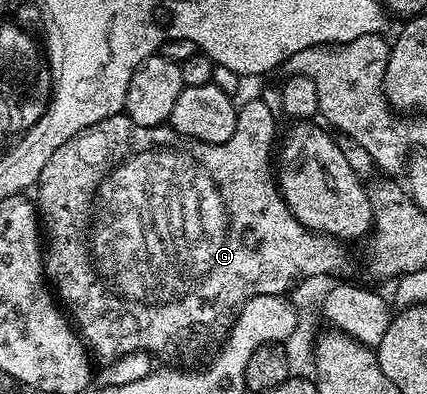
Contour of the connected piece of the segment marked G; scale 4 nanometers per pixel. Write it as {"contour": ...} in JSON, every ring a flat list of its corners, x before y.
{"contour":[[251,100,247,105,242,105,238,109,236,132,228,141,220,144,187,139,170,126,137,126,137,122,133,122,126,114,110,116,69,138,69,142,65,142,61,150,55,151,49,162,45,162,45,170,41,170,37,185,37,211,45,233,45,275,58,303,65,309,75,331,86,344,88,353,100,365,109,364,134,352,147,352,155,358,164,356,167,359,164,361,174,362,179,366,194,365,191,364,194,360,202,361,227,339,231,327,235,325,235,317,239,315,243,304,249,302,249,298,257,298,261,294,282,296,310,275,335,276,346,266,344,245,331,236,323,236,297,222,297,218,287,208,283,195,279,193,277,180,273,175,273,148,271,152,271,143,275,140,276,112,272,108,263,100]]}

